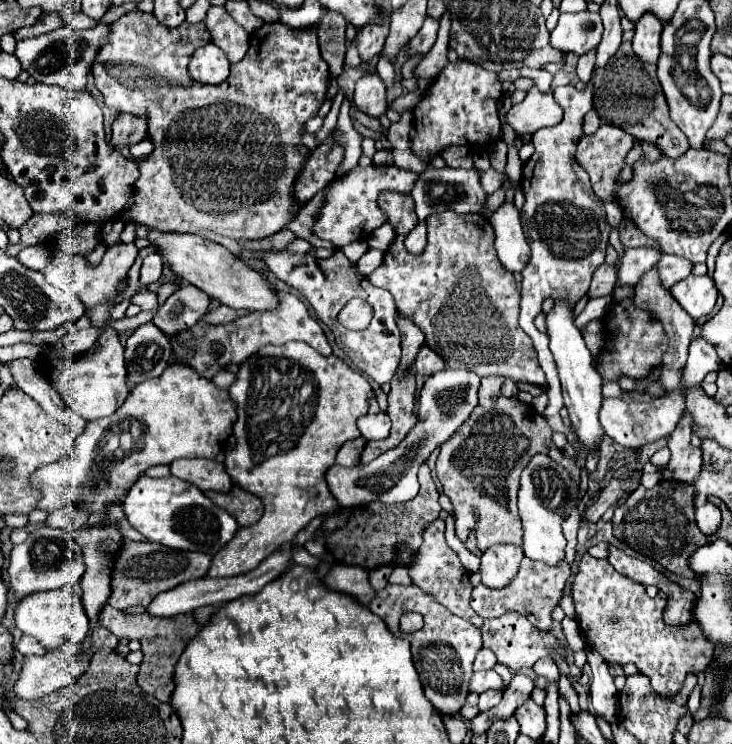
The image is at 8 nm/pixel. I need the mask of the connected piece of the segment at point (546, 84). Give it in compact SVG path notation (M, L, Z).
M522 67L519 70L522 77L530 77L534 81L534 85L546 93L550 89L550 83L552 83L552 75L546 73L546 71L540 71L540 69L529 69L528 67Z

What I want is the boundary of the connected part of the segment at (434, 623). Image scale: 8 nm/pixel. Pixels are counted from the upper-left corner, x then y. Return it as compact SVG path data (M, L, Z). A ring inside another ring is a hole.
M414 583L410 587L404 587L404 585L384 587L382 591L376 593L376 599L368 605L368 609L372 613L376 613L378 617L382 617L386 621L388 629L396 637L406 637L410 641L414 667L424 685L426 699L436 707L436 711L446 713L448 717L458 715L470 693L474 657L482 647L480 629L470 625L468 621L460 619L458 615L450 613L446 607L438 605L438 601L434 601L434 597L430 597L430 593L422 593L422 589L418 589L418 585L414 585ZM406 611L418 611L424 617L424 627L420 631L404 635L398 629L398 617Z

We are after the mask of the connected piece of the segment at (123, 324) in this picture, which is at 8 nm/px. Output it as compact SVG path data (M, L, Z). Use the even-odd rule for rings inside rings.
M142 311L142 313L138 313L136 317L124 317L124 319L116 321L116 327L114 327L114 329L118 329L120 333L130 333L130 331L134 331L138 325L142 325L142 323L146 323L146 321L150 321L150 319L152 319L150 313Z

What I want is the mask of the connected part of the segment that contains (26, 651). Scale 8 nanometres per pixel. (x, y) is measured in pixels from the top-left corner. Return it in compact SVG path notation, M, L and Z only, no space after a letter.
M28 635L20 639L20 643L16 645L16 651L22 655L40 655L40 657L46 655L46 649L38 641L34 641L34 637L28 637Z

